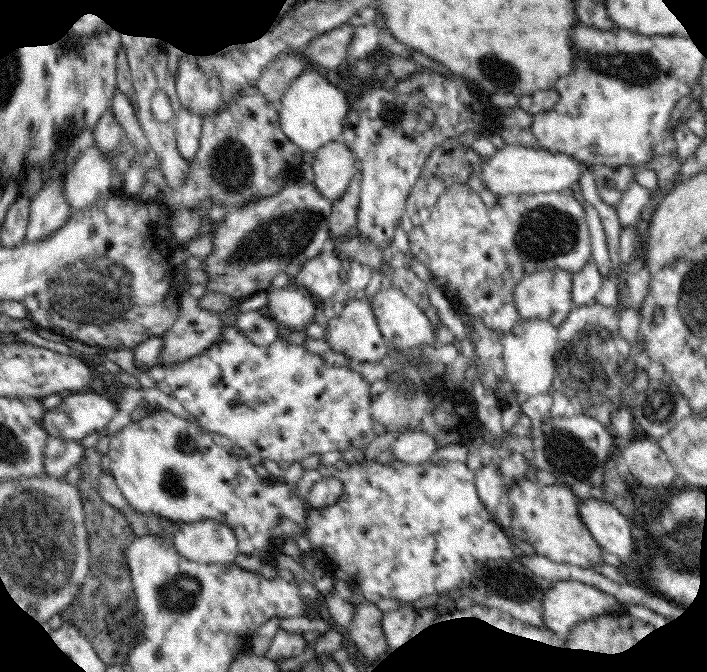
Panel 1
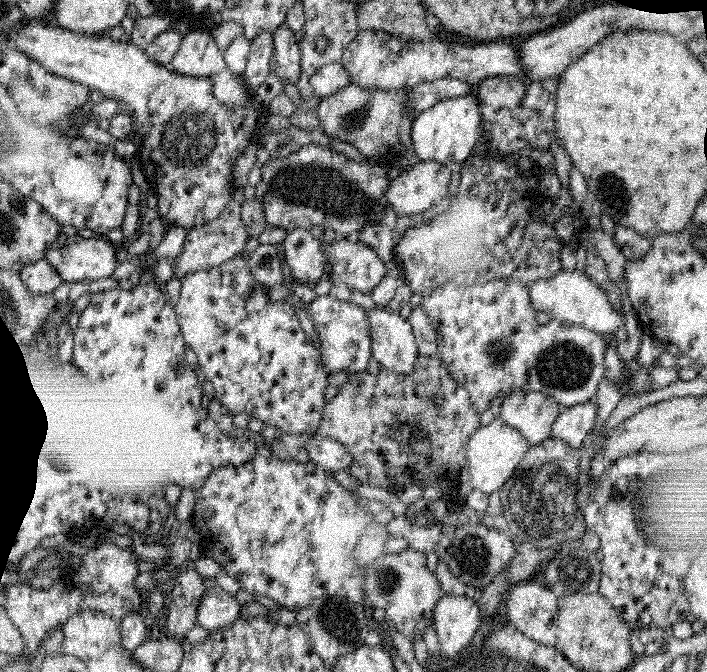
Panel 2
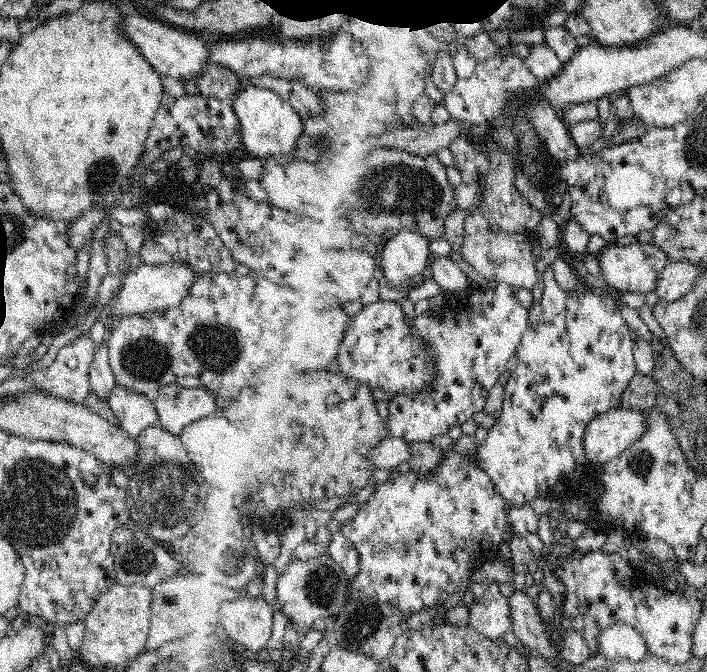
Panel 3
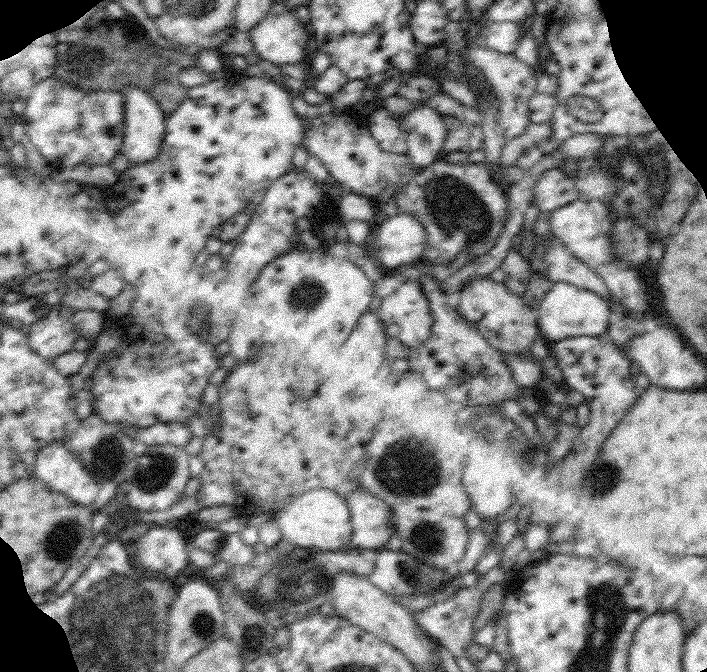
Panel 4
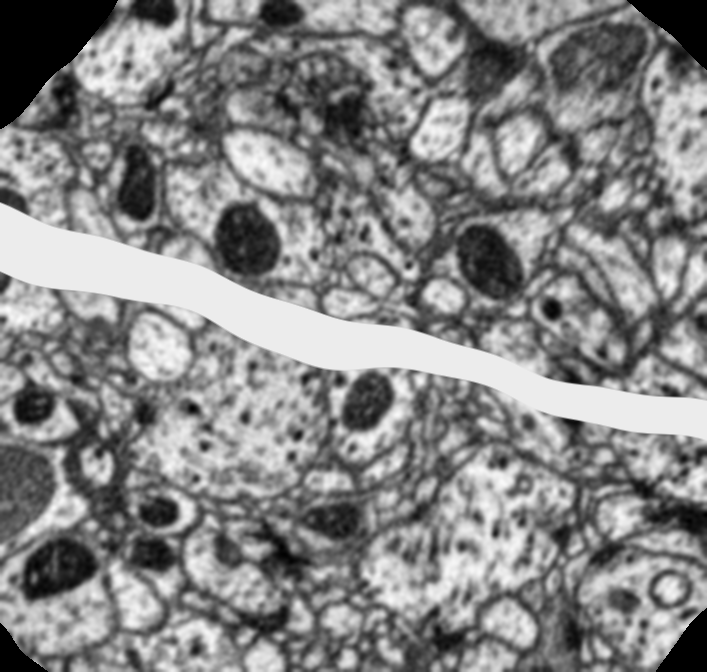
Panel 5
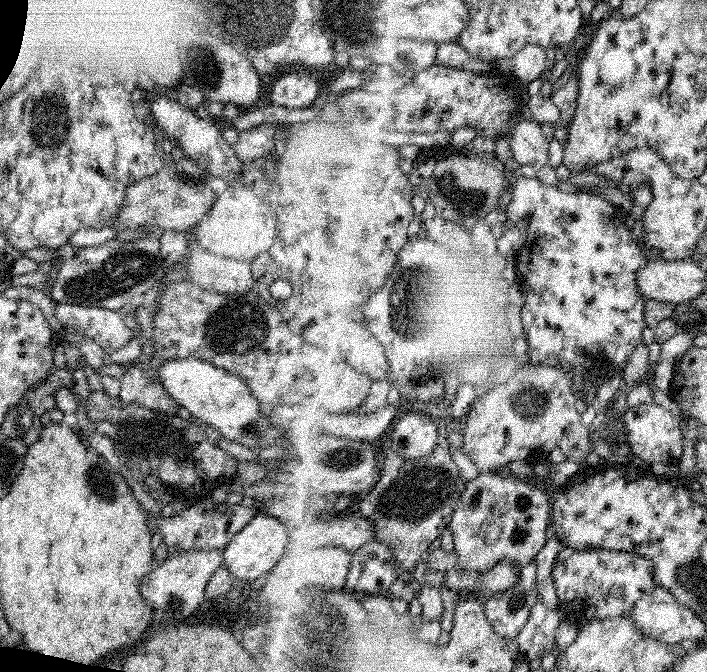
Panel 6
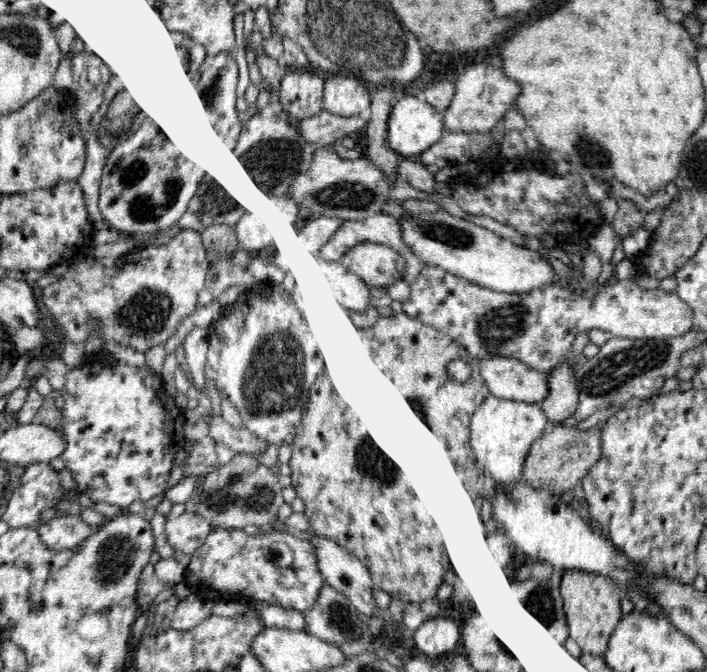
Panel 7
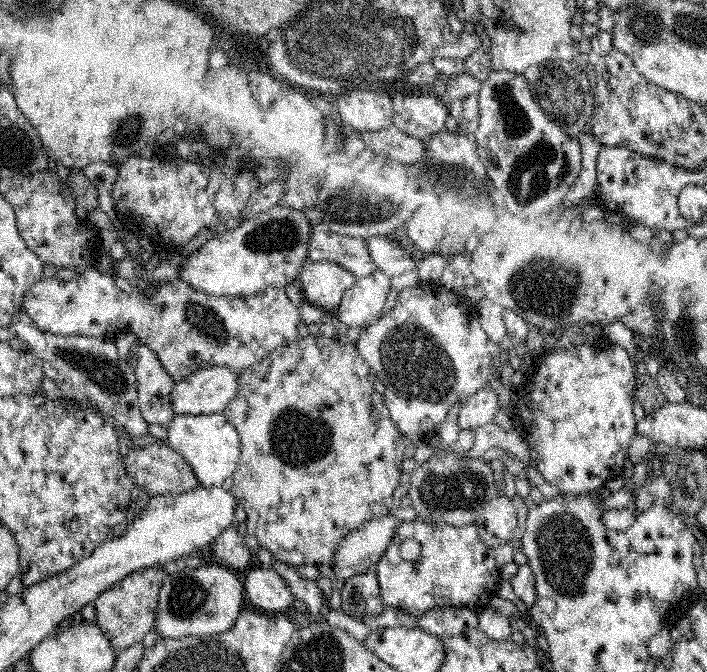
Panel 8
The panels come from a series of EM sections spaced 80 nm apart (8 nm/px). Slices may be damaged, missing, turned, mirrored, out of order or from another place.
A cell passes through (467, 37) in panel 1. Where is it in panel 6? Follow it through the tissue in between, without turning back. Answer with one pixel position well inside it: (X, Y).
(70, 553)

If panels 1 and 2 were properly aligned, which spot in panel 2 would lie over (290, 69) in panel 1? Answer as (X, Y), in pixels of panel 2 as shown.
(466, 88)

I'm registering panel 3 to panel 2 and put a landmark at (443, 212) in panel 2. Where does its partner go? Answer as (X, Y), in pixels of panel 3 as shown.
(265, 206)

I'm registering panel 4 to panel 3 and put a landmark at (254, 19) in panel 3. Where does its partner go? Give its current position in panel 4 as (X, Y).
(669, 282)

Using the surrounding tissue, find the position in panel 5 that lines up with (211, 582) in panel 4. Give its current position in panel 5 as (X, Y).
(74, 408)

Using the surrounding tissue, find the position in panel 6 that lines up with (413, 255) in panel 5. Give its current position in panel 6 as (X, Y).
(356, 444)

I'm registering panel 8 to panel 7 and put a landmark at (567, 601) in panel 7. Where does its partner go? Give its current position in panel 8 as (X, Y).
(150, 597)

